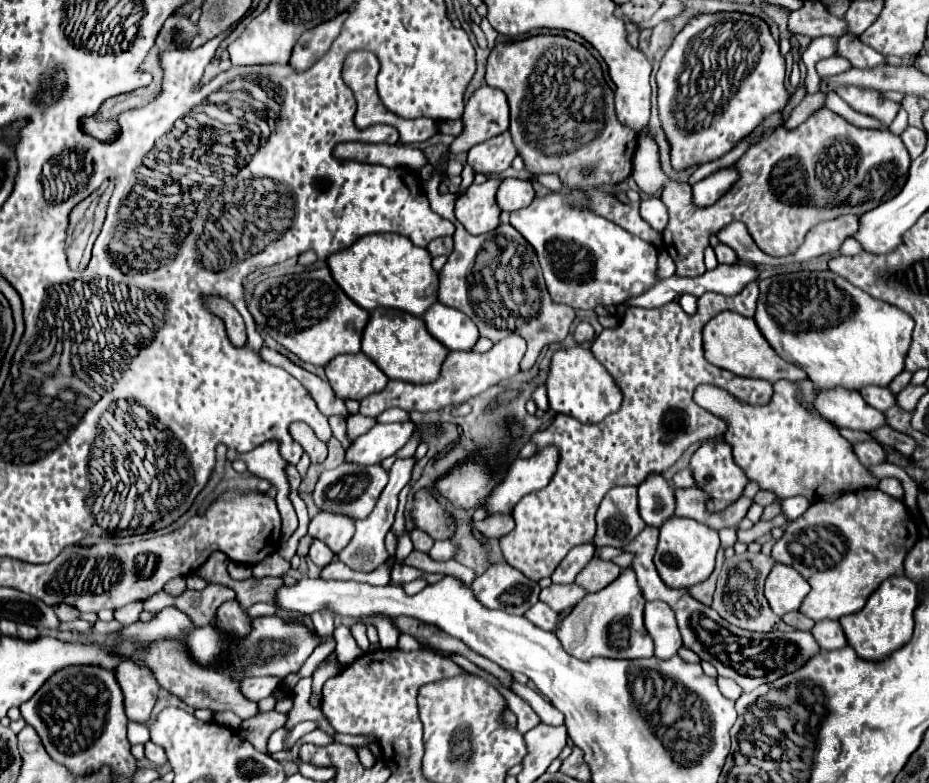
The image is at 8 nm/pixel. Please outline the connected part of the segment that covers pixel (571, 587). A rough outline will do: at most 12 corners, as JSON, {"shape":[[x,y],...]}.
{"shape":[[550,584],[540,600],[558,614],[586,592],[578,584]]}

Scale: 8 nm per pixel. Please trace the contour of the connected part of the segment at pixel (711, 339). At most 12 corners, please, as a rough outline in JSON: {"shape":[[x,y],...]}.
{"shape":[[720,312],[704,326],[704,356],[736,376],[808,376],[766,344],[752,318]]}

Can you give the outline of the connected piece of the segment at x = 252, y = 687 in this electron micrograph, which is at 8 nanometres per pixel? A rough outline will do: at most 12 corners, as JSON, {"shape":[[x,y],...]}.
{"shape":[[274,676],[246,678],[240,692],[252,702],[260,702],[280,688]]}

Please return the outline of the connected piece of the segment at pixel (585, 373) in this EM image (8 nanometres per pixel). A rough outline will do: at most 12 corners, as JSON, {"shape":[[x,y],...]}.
{"shape":[[562,348],[546,380],[550,408],[596,424],[622,392],[590,350]]}

